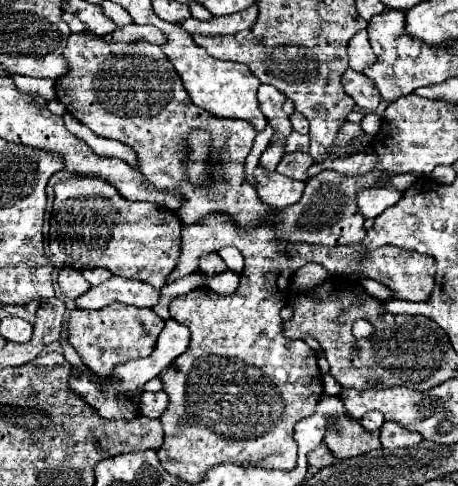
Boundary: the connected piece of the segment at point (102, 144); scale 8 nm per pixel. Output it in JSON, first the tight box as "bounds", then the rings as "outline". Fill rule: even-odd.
{"bounds":[63,114,139,168],"outline":[[[65,114],[63,120],[65,120],[65,128],[71,134],[75,134],[81,142],[85,142],[97,156],[103,156],[103,158],[119,158],[119,160],[125,160],[129,166],[139,168],[137,152],[131,146],[127,146],[127,144],[119,142],[119,140],[109,140],[109,138],[97,136],[95,132],[91,132],[85,124],[81,124],[71,114]]]}

